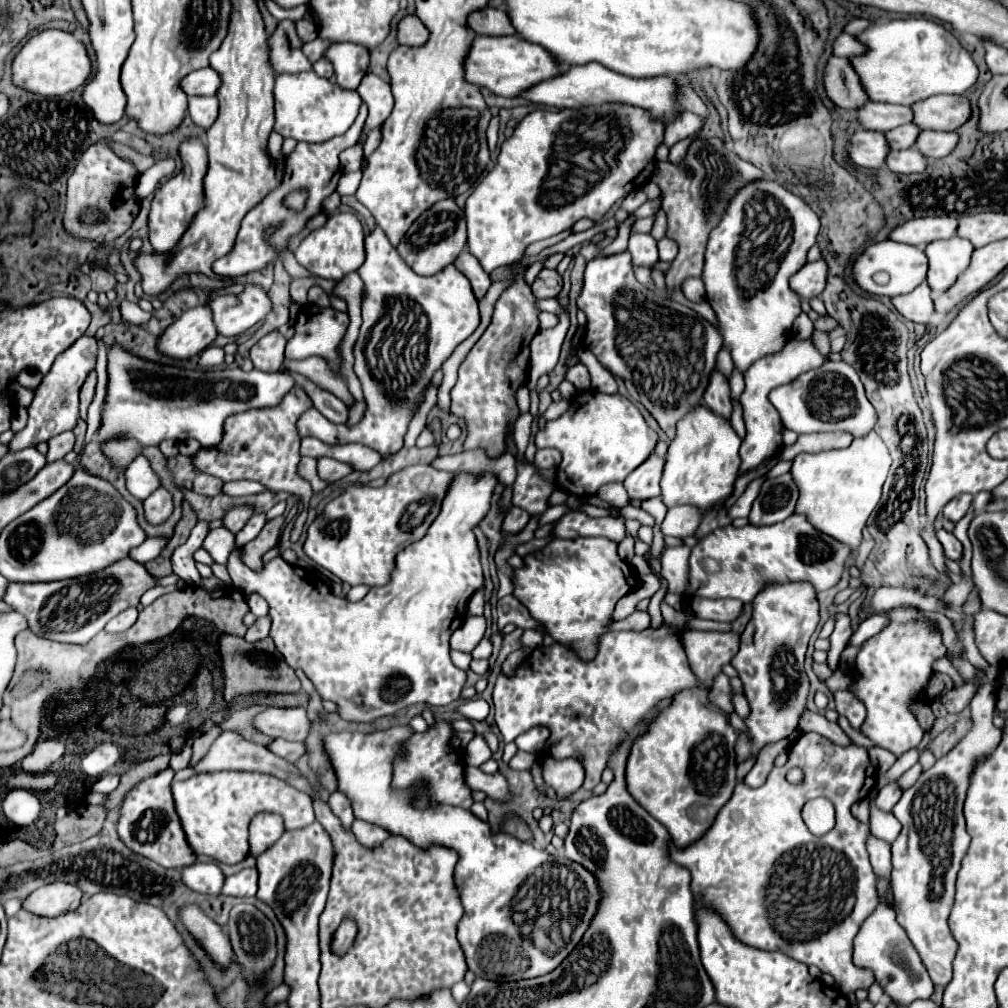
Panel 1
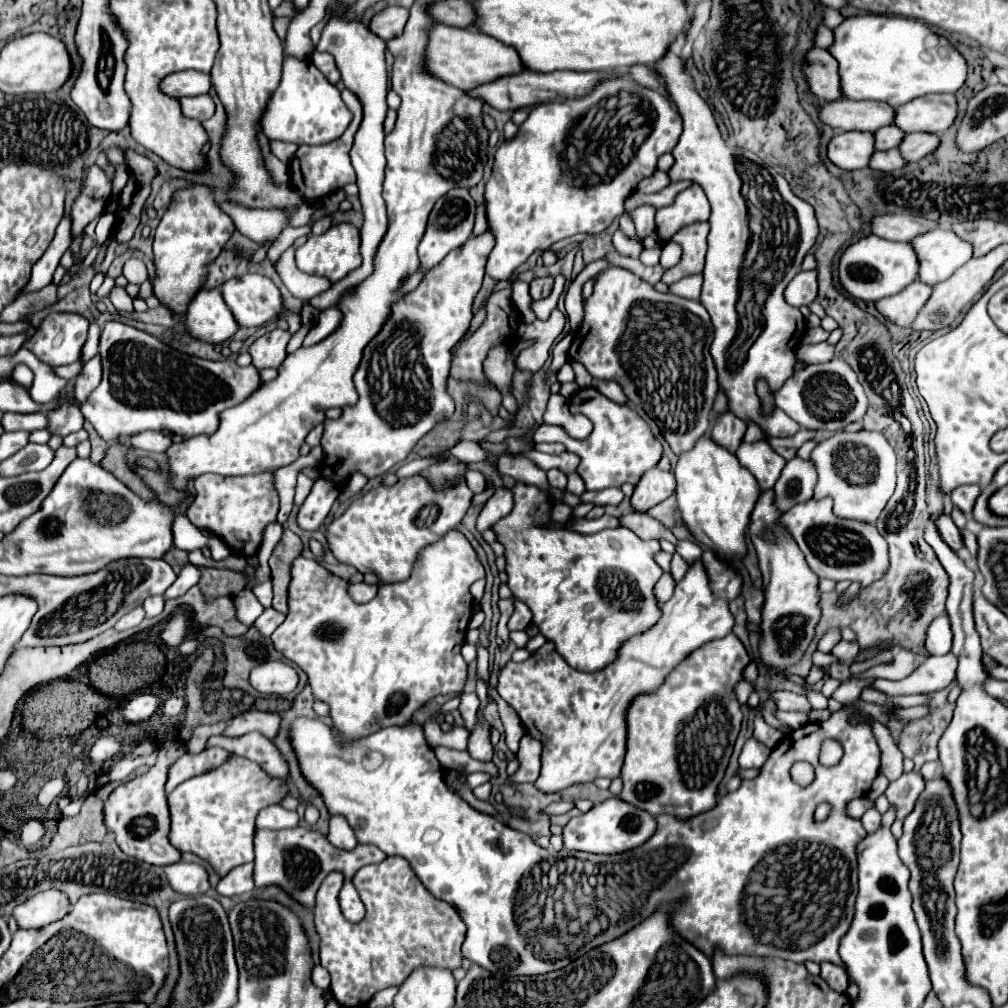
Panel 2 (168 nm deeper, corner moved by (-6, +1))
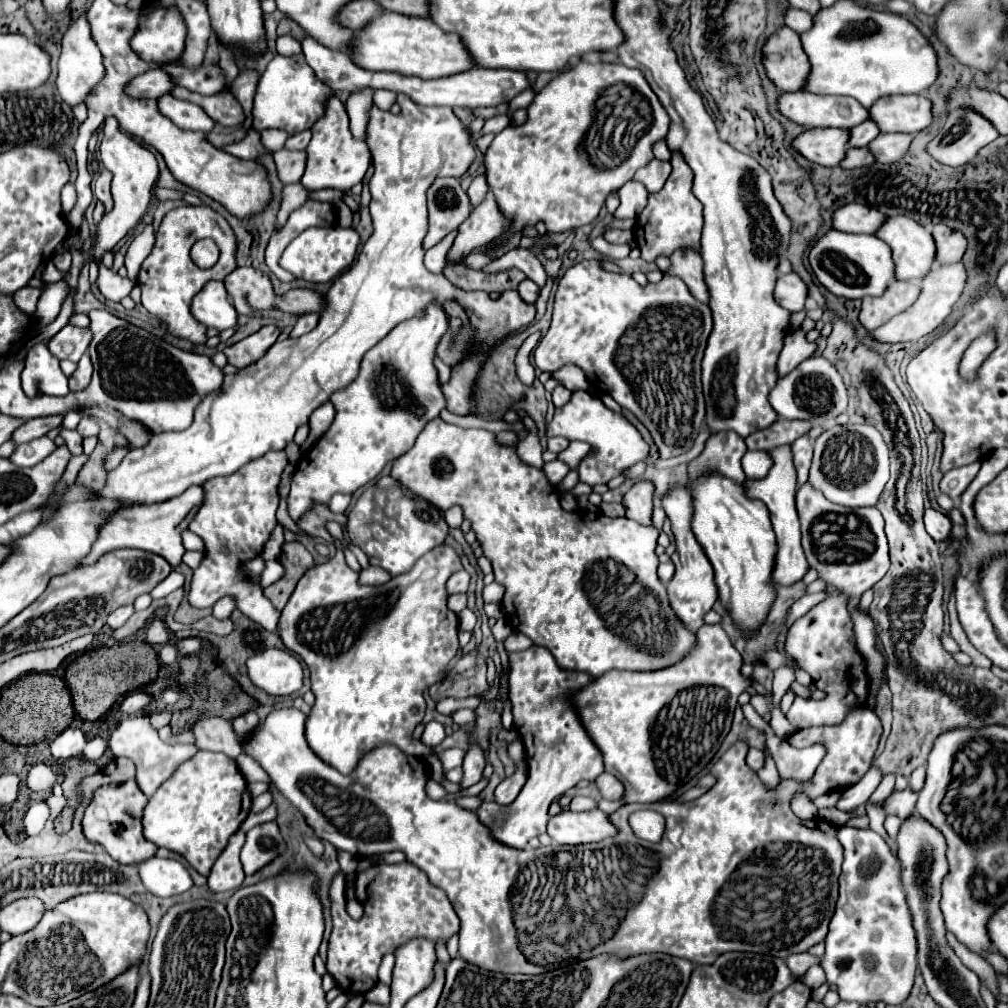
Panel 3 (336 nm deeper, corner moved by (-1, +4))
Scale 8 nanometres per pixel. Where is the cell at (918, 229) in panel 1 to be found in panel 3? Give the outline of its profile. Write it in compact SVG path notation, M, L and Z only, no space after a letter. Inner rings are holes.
M849 203L849 205L835 211L833 227L837 231L843 231L843 233L869 233L869 235L875 235L875 231L885 221L887 221L887 215L873 209L873 207L867 207L867 205L861 205L861 203Z

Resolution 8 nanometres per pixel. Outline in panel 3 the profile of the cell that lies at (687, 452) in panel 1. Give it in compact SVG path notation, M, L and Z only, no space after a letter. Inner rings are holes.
M707 471L697 479L687 481L687 489L693 499L693 519L691 529L707 553L713 569L715 569L715 583L719 587L719 601L727 607L735 619L735 623L745 631L753 633L765 621L767 611L775 599L775 589L771 581L771 567L775 561L775 533L769 521L769 511L759 499L751 499L747 495L745 483L735 483L717 471Z

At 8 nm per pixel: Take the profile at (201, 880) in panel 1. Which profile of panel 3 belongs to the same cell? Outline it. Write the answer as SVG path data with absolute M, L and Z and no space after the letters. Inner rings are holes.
M153 857L139 865L139 875L147 891L157 897L173 897L193 887L193 879L183 863L175 859Z

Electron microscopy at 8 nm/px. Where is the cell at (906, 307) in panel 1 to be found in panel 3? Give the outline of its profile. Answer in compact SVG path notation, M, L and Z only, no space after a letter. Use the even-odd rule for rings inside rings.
M891 281L887 291L881 297L865 297L859 321L867 329L881 327L887 323L893 315L899 315L915 303L919 297L919 283L915 281Z

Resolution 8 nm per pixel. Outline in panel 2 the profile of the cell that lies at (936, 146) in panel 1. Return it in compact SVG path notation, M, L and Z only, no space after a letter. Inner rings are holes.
M906 134L898 146L902 158L906 162L916 162L920 158L924 158L926 154L930 154L936 146L938 146L938 136L936 134Z

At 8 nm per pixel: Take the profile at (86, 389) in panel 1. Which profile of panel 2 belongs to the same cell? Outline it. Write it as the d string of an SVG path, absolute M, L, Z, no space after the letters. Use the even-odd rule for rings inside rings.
M96 354L88 362L84 362L82 372L76 376L76 380L74 380L74 392L72 392L74 398L80 400L80 402L84 398L88 398L88 394L100 384L100 378L102 378L102 364L100 364L100 356Z

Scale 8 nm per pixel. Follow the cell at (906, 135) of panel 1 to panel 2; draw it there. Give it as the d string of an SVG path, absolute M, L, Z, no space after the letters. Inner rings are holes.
M890 124L890 126L882 126L880 130L874 132L874 148L876 150L890 150L890 148L896 148L904 138L904 132Z

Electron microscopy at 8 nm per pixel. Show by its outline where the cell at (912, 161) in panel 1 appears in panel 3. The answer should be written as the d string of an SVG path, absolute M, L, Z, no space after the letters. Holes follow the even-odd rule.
M849 149L847 157L841 161L843 169L857 169L857 167L867 167L875 163L875 155L871 155L869 149Z

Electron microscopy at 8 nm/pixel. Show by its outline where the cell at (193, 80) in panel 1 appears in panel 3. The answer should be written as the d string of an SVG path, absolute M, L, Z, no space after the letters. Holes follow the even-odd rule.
M151 69L151 71L135 77L127 85L127 93L131 97L159 99L159 95L171 93L173 87L175 87L175 81L171 79L171 75L167 75L163 69Z

